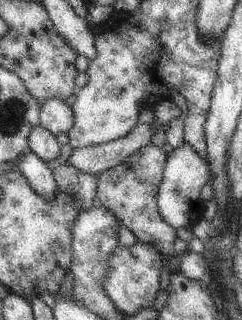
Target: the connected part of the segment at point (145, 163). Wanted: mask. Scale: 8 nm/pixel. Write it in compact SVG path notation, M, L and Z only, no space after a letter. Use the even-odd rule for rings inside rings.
M147 146L139 149L136 154L127 157L120 165L114 166L100 174L97 197L102 205L111 209L122 225L126 226L138 241L158 248L158 253L171 259L179 255L174 250L176 229L162 219L157 204L157 191L163 178L167 155L158 146Z

